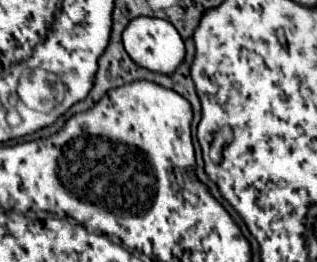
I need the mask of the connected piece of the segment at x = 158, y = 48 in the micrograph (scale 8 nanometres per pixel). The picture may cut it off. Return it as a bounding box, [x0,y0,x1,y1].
[124,16,184,74]

